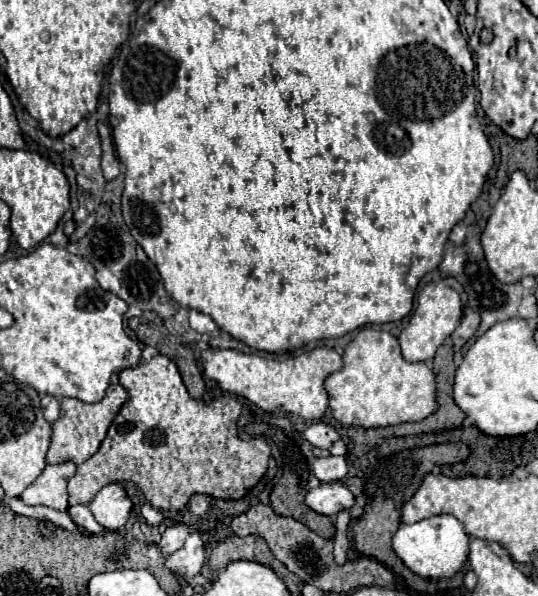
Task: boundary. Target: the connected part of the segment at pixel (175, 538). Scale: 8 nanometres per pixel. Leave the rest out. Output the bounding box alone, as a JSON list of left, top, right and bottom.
[158,523,188,555]

